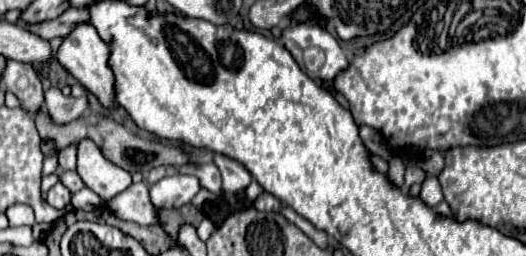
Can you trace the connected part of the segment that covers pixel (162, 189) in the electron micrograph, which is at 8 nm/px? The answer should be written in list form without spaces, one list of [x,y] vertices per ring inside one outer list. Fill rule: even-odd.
[[[170,175],[162,177],[148,187],[150,203],[154,209],[176,209],[192,201],[200,191],[200,183],[192,175]]]

